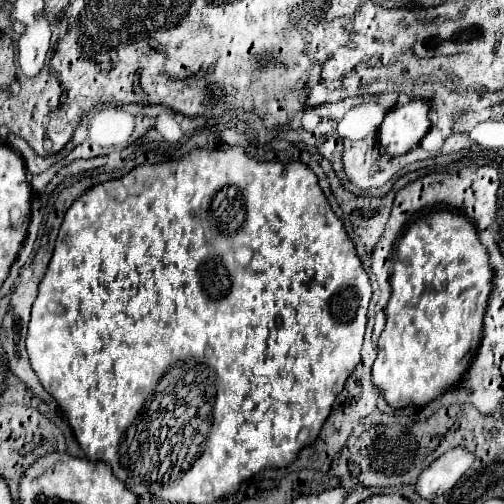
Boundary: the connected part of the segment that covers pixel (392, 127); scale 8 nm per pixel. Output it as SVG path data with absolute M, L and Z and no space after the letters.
M413 99L405 105L395 105L393 109L389 109L383 123L379 125L379 153L397 157L417 147L431 127L427 113L429 103L421 99Z

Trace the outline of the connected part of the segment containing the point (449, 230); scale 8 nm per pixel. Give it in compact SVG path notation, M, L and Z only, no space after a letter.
M429 211L417 217L397 241L391 289L393 293L385 309L387 325L377 341L379 351L371 379L391 407L425 407L463 379L481 341L483 315L493 289L493 271L473 221L451 211Z

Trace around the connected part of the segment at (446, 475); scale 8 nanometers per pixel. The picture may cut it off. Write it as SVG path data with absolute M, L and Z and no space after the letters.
M467 449L447 451L445 455L435 459L427 469L423 469L423 473L417 479L417 487L415 487L417 495L427 501L443 495L471 467L473 459L475 457L471 457Z

